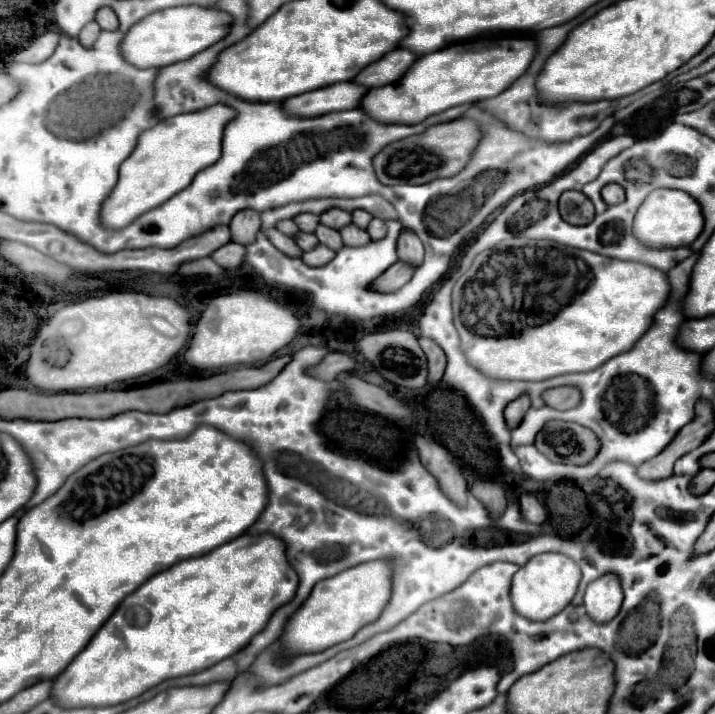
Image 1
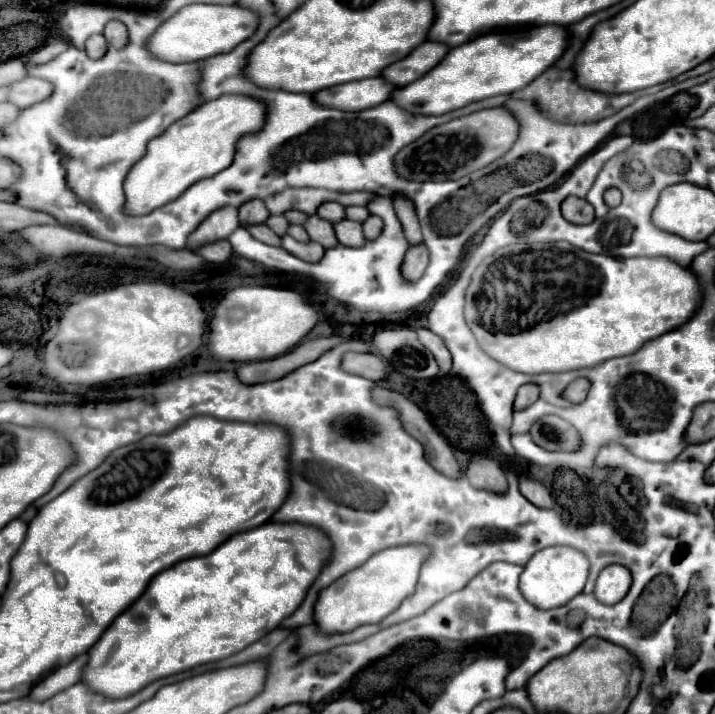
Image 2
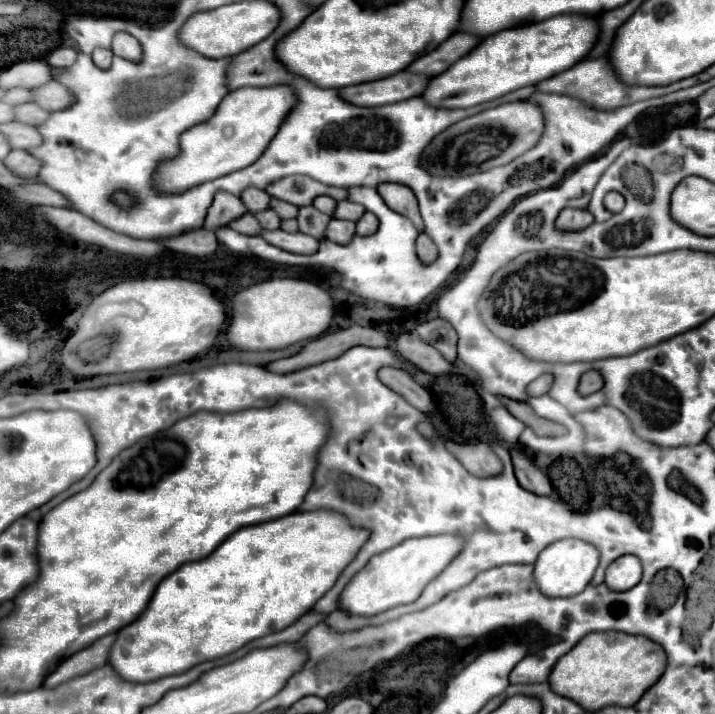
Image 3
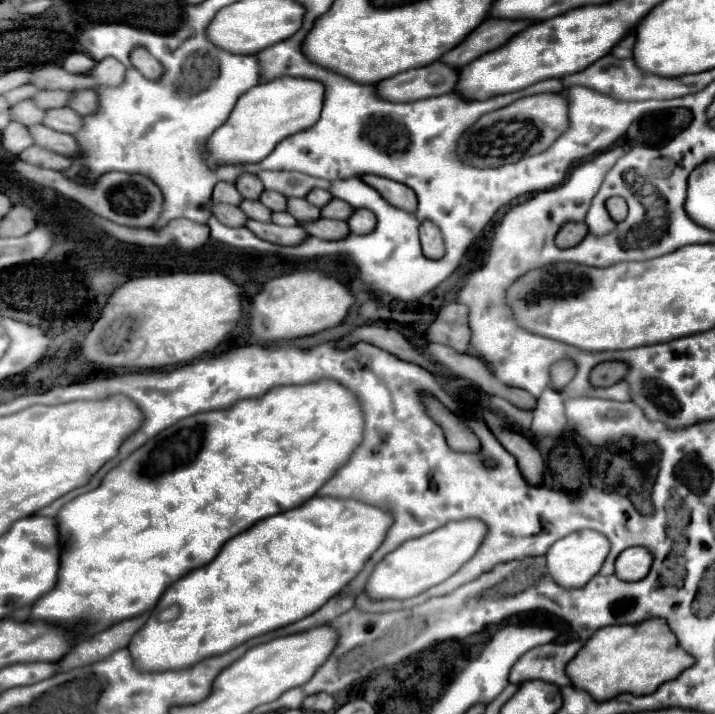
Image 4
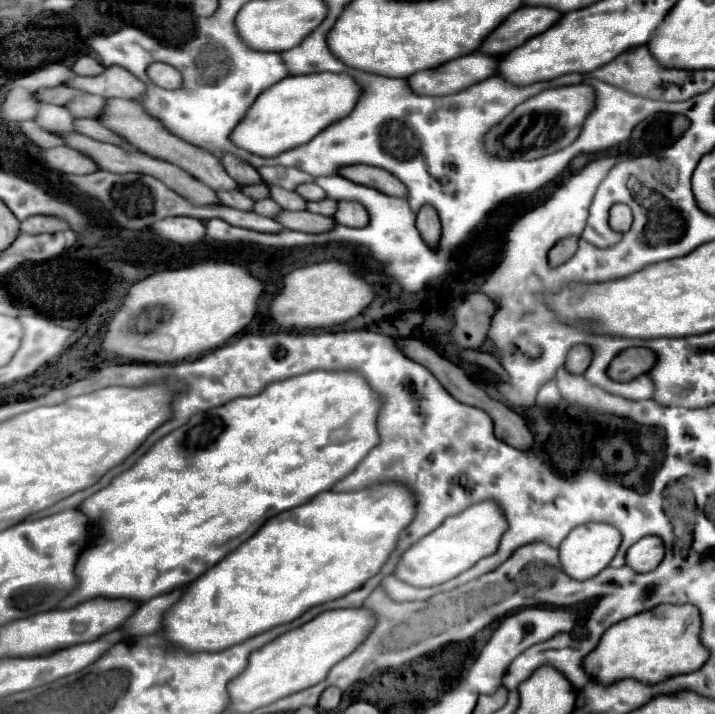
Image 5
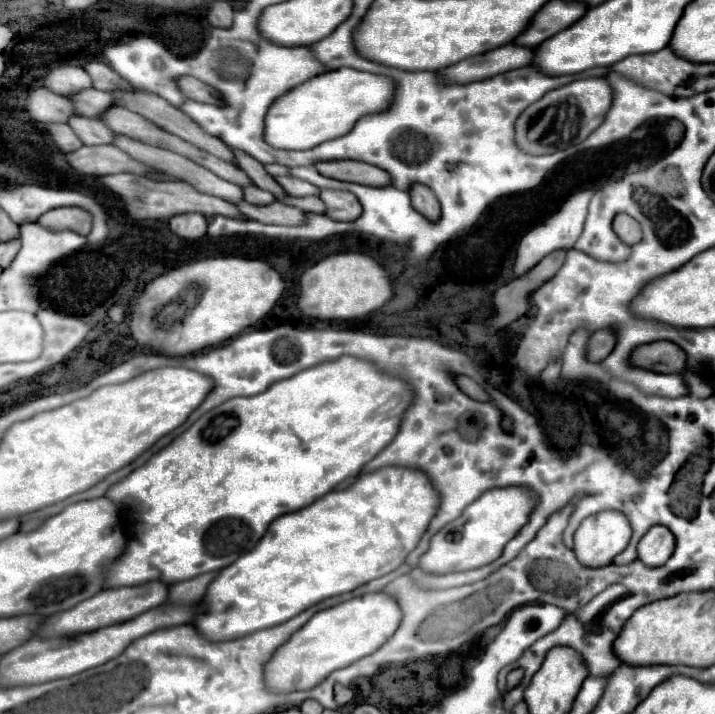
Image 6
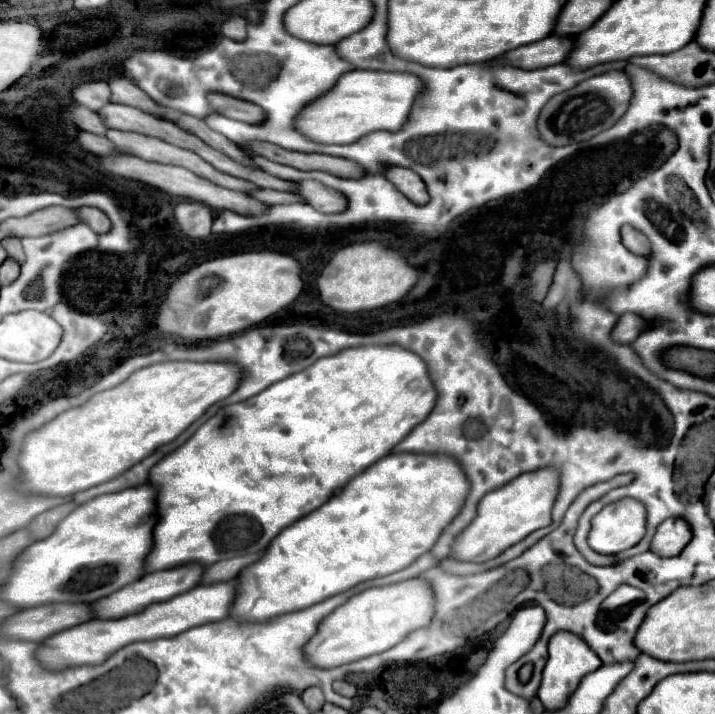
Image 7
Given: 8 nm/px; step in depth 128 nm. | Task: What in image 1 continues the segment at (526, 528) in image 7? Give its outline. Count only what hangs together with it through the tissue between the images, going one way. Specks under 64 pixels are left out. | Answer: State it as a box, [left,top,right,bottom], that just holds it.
[280,560,392,652]

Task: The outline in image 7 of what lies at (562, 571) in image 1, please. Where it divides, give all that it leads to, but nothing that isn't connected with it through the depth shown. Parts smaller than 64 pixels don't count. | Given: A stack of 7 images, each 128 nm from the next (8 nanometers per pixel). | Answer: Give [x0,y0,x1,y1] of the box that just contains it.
[588,498,646,554]

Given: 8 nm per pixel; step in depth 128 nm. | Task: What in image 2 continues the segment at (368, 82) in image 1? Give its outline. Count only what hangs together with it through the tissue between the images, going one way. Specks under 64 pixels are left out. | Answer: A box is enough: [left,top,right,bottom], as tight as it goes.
[382,40,450,86]

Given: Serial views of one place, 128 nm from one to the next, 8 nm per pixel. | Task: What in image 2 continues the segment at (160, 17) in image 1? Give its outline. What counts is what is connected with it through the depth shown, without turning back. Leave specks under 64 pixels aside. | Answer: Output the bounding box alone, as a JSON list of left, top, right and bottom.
[148,4,260,62]

